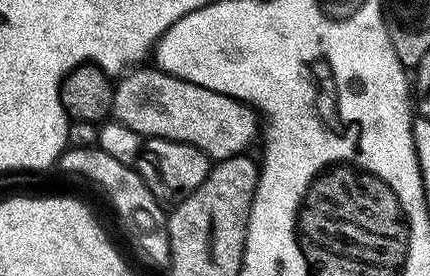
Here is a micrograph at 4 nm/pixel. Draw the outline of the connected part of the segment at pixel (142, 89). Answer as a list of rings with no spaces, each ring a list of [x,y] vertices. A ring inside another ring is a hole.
[[[157,66],[149,67],[139,67],[134,70],[139,72],[131,71],[117,81],[113,119],[136,130],[136,134],[144,138],[164,138],[194,144],[214,162],[243,155],[249,149],[246,147],[254,139],[259,139],[260,117],[251,105],[211,88],[182,80]]]

